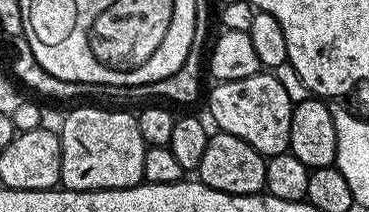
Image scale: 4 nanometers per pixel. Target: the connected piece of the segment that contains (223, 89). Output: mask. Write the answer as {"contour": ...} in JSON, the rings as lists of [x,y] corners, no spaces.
{"contour":[[[259,73],[241,80],[226,80],[217,82],[214,89],[208,95],[208,111],[212,114],[211,122],[217,128],[234,137],[242,137],[259,155],[265,157],[269,155],[282,155],[288,151],[290,145],[290,121],[292,120],[293,102],[291,97],[282,89],[282,81],[276,79],[275,74]]]}

